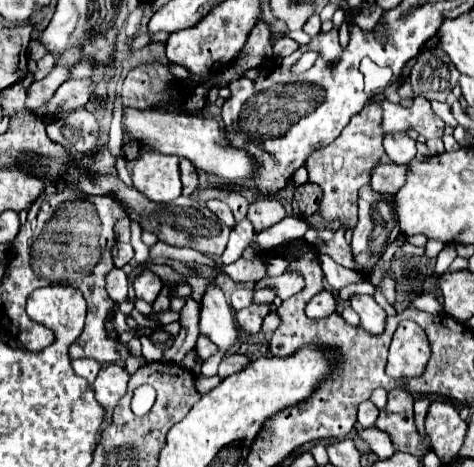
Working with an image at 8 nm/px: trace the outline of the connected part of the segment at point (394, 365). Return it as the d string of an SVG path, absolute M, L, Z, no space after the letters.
M400 322L394 332L386 374L392 378L420 376L430 358L430 344L424 330L414 322Z

